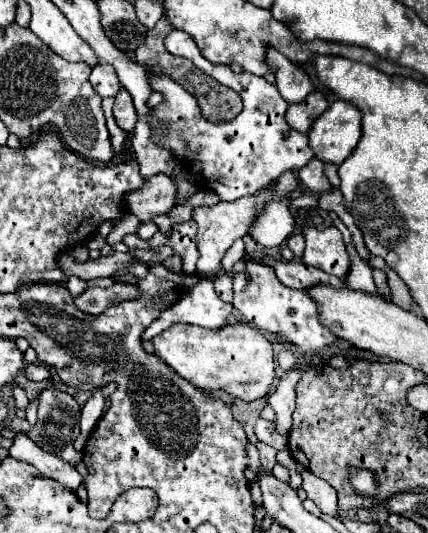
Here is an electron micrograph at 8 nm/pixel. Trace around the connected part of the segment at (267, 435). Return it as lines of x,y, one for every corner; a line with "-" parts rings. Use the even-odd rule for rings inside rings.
259,418
259,420
255,422
255,428
253,428
253,430
255,430
257,440
273,446
275,450
287,450
287,438
279,436
279,434
275,432
275,422
269,422
269,420

